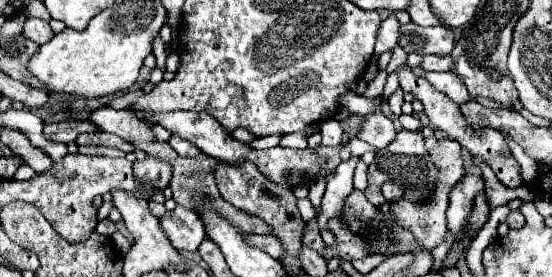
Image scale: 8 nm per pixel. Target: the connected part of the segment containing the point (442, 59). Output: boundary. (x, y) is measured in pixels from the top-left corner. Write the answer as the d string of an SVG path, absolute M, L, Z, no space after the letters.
M425 56L423 58L423 70L433 70L433 72L449 72L453 68L453 56Z

